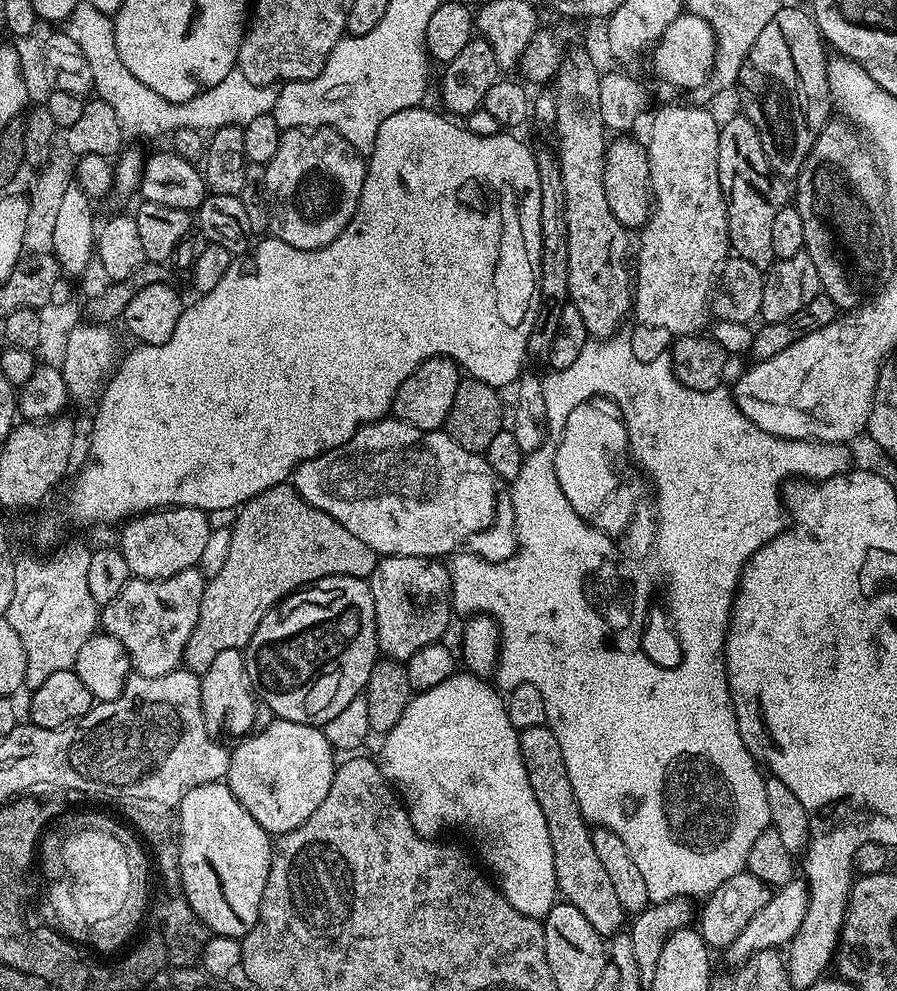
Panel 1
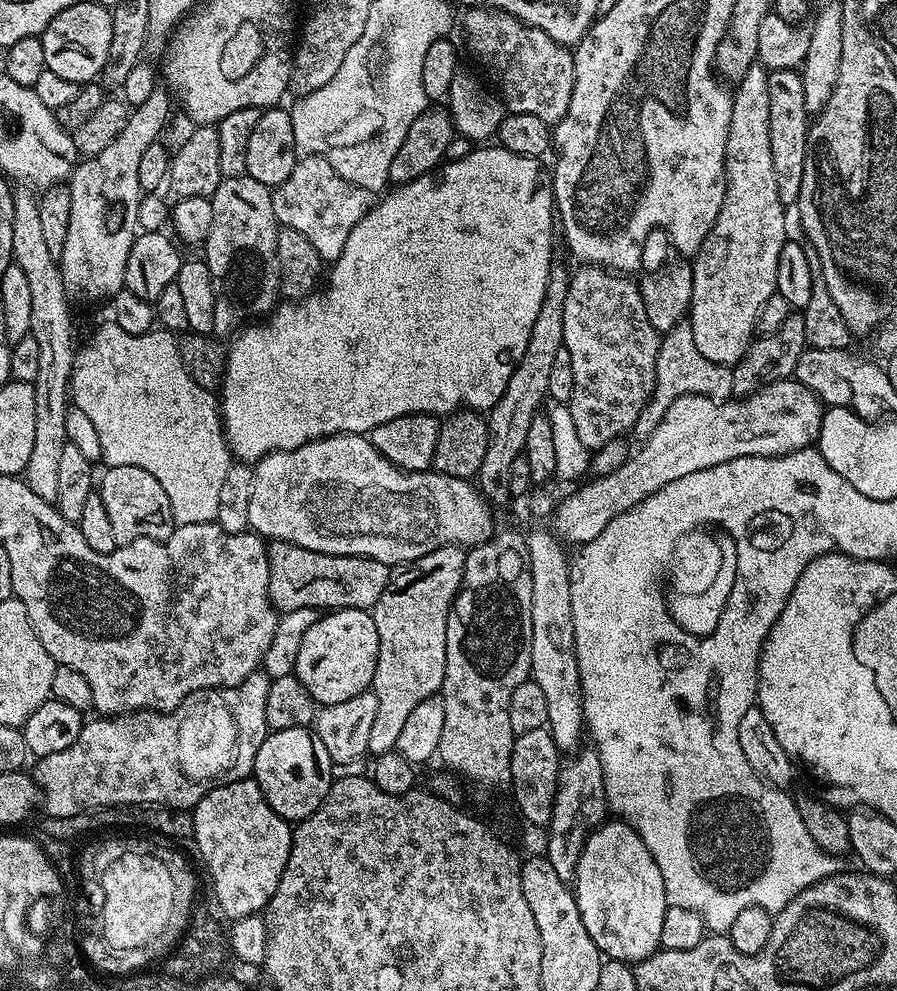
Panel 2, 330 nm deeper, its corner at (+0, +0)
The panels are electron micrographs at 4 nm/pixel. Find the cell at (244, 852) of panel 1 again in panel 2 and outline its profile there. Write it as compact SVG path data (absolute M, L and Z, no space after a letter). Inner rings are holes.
M249 778L230 782L226 786L216 786L191 809L192 830L196 848L212 875L212 888L216 891L215 903L224 911L225 917L237 920L243 916L254 916L267 909L274 890L278 890L278 882L282 878L282 870L286 870L286 862L292 849L292 833L289 821L275 812L266 802L255 779Z

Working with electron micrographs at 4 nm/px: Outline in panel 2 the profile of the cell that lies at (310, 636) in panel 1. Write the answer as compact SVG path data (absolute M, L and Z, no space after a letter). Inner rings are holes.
M337 608L325 611L314 622L314 626L310 626L306 634L302 634L302 646L298 646L294 674L306 686L306 690L310 690L317 705L323 706L334 702L346 702L346 698L354 698L354 694L369 691L377 662L378 629L374 626L371 611L362 608Z

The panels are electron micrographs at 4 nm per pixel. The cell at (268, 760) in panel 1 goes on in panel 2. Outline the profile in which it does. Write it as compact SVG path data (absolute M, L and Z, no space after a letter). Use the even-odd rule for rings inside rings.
M306 727L269 731L262 746L258 746L252 776L266 802L282 819L299 822L320 808L326 794L332 789L332 771L334 765L330 754L326 754L326 746L322 746L322 738L318 738L311 727Z

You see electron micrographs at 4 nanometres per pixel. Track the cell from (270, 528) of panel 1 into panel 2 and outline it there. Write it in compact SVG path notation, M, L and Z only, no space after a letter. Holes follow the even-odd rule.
M273 540L268 544L270 586L268 597L277 613L315 608L362 608L370 610L382 598L390 579L389 565L365 556L335 556L318 550L306 550L289 540Z

